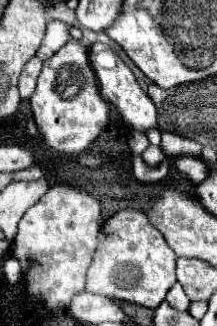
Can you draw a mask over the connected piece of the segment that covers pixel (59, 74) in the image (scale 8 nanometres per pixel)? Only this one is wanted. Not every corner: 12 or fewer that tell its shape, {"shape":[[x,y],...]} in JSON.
{"shape":[[82,41],[44,61],[30,105],[46,145],[86,151],[110,105]]}

